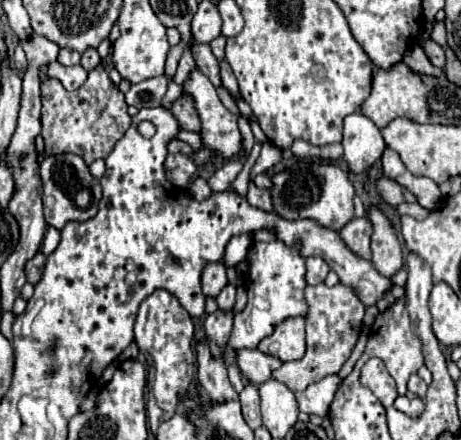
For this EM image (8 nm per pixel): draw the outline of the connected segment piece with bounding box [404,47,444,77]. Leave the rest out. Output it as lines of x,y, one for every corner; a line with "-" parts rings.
422,47
410,49
410,51
404,55
404,63
406,63
412,71
422,73
422,75
428,75
428,77
440,77
440,75
444,75
442,69
438,69
438,67
434,67
434,65
430,63
430,59
426,57
426,53
424,53

